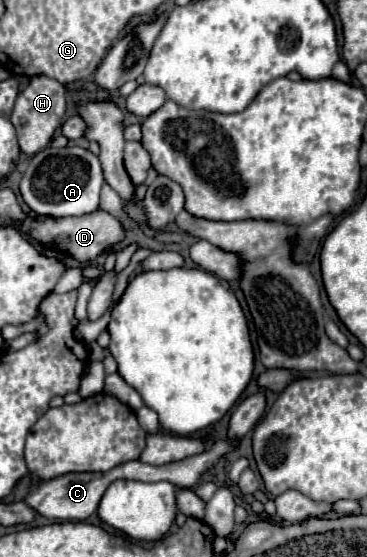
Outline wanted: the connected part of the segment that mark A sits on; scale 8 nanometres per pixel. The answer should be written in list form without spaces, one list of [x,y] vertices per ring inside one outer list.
[[[45,147],[39,151],[27,171],[23,173],[19,191],[31,211],[49,217],[71,217],[87,215],[99,207],[99,191],[103,185],[103,171],[97,155],[83,147]]]

